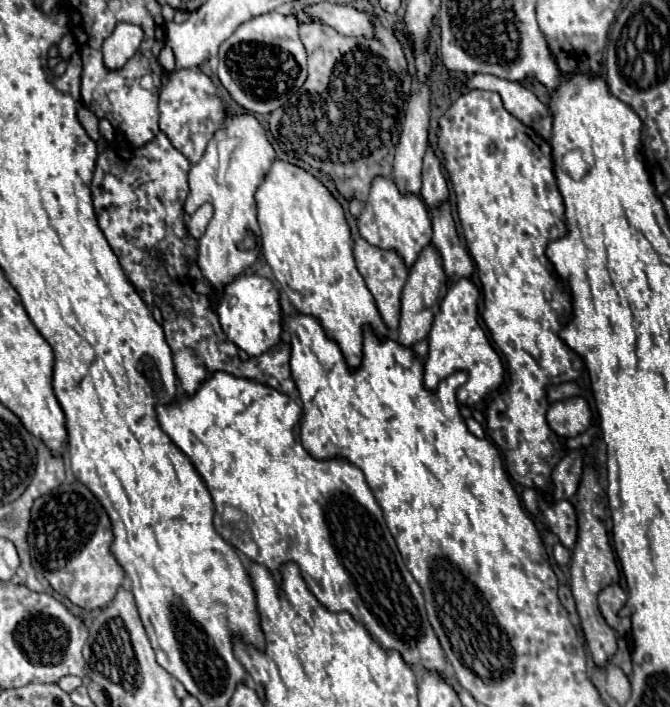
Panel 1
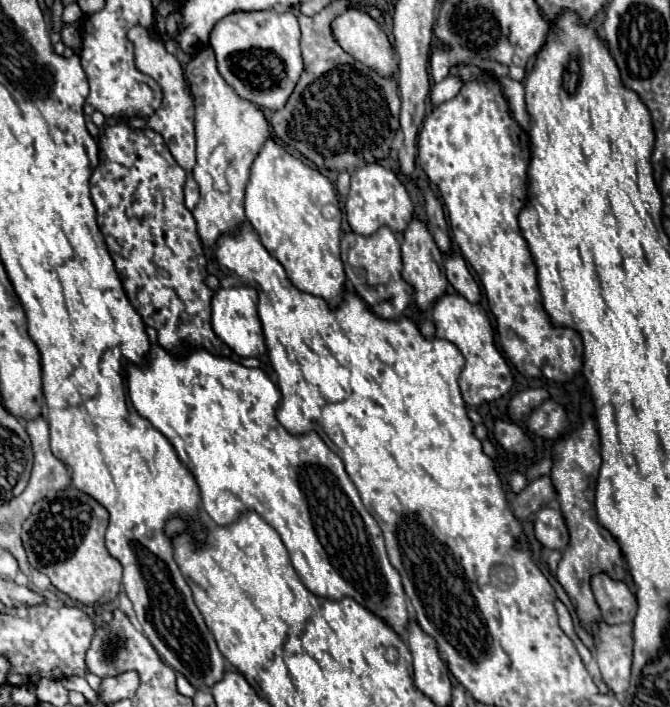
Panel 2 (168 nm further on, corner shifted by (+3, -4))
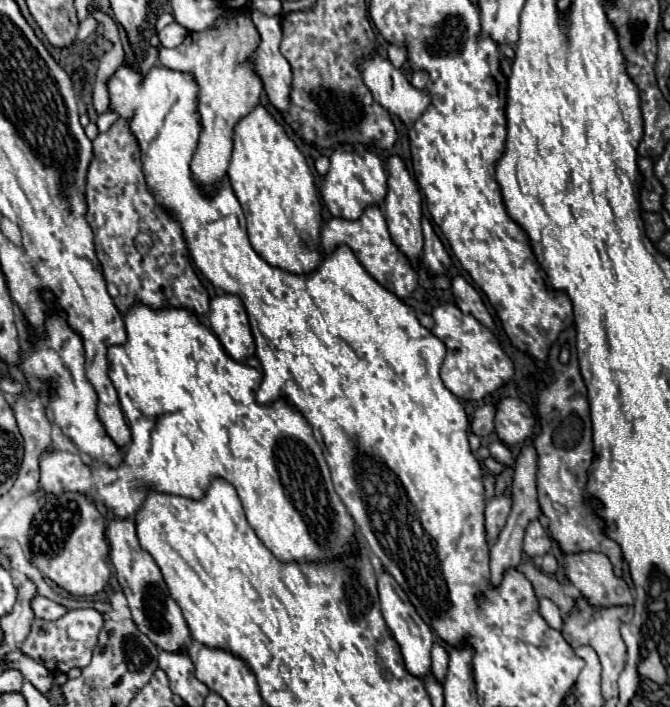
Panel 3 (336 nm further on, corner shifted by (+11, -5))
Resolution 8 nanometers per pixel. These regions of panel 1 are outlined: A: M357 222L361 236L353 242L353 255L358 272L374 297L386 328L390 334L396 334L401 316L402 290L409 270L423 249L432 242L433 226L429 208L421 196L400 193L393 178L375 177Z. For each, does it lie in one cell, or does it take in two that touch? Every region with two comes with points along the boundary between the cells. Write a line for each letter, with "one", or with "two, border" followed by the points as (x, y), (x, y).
A: two, border (360, 236), (371, 244), (393, 250), (408, 270)

